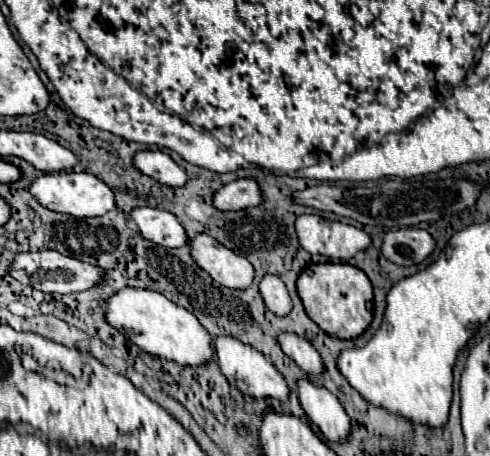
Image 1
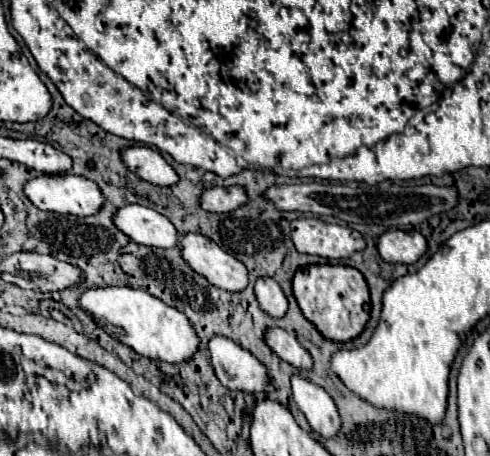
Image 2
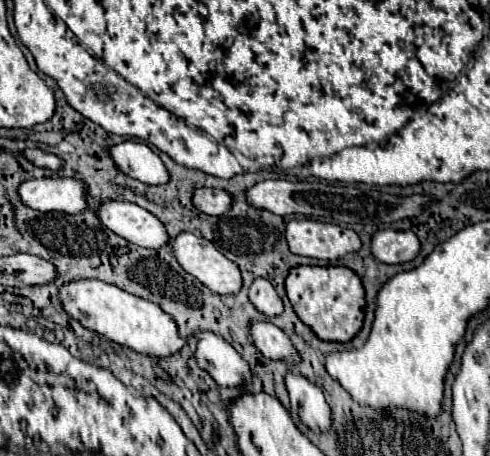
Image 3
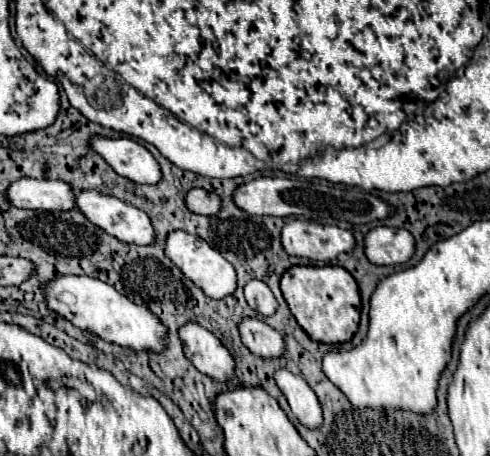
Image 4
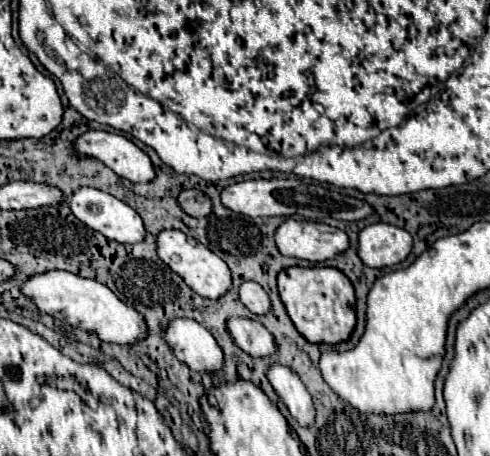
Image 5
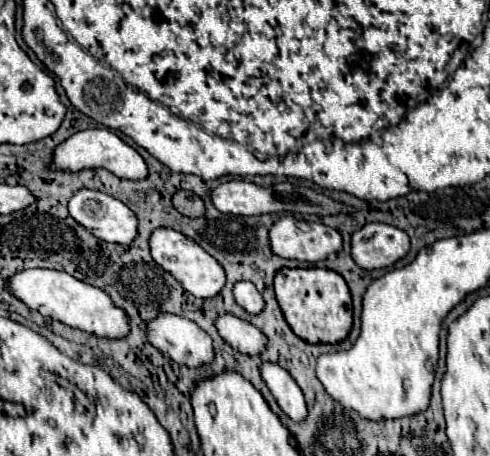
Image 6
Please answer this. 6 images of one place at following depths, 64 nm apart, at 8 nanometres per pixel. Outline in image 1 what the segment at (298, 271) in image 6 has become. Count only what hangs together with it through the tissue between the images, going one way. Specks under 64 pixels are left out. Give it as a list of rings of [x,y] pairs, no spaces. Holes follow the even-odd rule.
[[[312,264],[308,266],[296,282],[298,296],[308,312],[308,318],[314,320],[322,332],[336,336],[340,340],[350,340],[360,336],[372,322],[372,284],[368,276],[350,264]]]

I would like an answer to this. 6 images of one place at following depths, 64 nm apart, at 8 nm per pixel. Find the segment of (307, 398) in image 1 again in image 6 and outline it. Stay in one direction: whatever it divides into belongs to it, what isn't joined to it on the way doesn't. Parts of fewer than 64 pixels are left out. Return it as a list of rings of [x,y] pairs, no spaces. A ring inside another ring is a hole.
[[[264,362],[260,366],[260,376],[272,392],[278,406],[282,408],[282,412],[294,422],[302,422],[306,418],[306,402],[294,378],[284,368],[272,362]]]

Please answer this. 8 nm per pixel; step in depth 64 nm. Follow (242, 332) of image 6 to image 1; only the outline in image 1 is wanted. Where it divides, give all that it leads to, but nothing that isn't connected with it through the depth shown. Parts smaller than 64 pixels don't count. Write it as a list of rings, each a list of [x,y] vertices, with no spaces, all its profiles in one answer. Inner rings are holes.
[[[282,332],[282,334],[278,336],[278,344],[280,344],[282,352],[284,352],[290,360],[294,360],[306,374],[316,376],[316,374],[320,374],[320,372],[324,370],[318,352],[314,350],[314,346],[312,346],[308,340],[304,340],[304,338],[296,336],[296,334]]]

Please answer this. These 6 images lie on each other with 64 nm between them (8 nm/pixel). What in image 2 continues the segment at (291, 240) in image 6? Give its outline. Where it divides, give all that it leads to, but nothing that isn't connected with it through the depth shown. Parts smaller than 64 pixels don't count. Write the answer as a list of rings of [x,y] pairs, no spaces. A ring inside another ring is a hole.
[[[316,218],[292,220],[292,242],[302,254],[322,256],[328,260],[348,258],[366,246],[360,232],[338,224],[326,224]]]

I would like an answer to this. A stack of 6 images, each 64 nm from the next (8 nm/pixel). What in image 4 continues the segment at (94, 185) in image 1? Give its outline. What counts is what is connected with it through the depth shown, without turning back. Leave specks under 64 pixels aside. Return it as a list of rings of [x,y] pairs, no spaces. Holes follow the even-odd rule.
[[[20,178],[8,186],[6,200],[16,208],[32,208],[32,210],[74,208],[72,188],[60,180]]]

